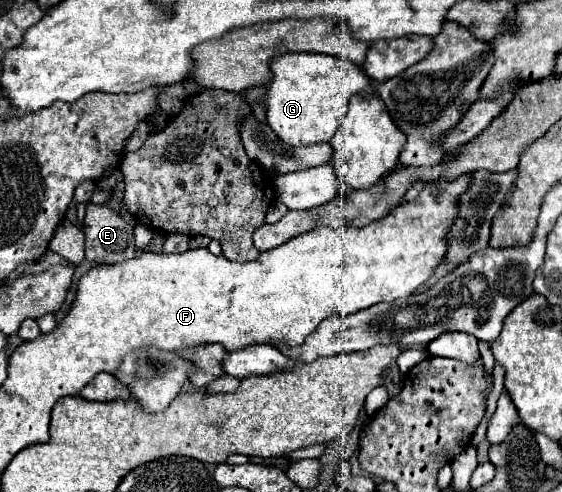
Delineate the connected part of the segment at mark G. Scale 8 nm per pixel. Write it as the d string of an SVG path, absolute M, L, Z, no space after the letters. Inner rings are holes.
M287 53L271 63L273 81L267 85L267 123L275 135L291 147L331 141L341 129L349 99L353 95L369 97L371 79L351 59L323 53Z

